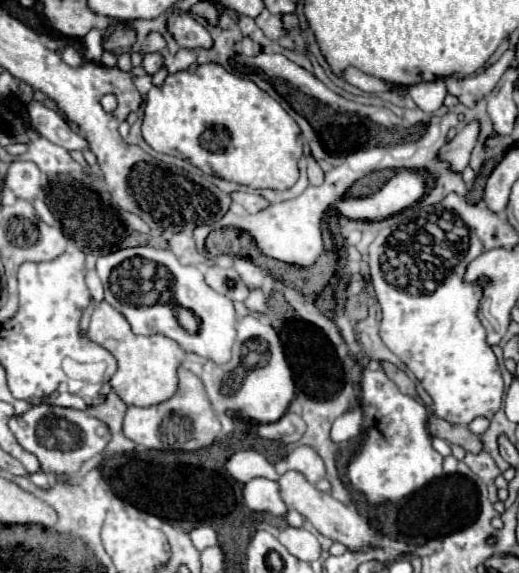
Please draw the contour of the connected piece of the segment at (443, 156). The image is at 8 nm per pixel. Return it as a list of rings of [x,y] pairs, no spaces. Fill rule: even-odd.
[[[477,122],[463,126],[461,132],[437,152],[437,158],[441,162],[445,162],[451,172],[455,172],[455,174],[463,172],[469,164],[469,154],[477,142],[477,134],[479,134]]]

